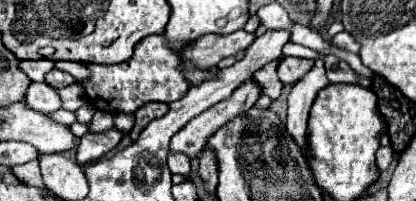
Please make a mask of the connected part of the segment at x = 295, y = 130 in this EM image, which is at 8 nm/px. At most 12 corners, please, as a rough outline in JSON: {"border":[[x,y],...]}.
{"border":[[322,56],[288,94],[286,128],[306,150],[306,122],[328,84]]}

